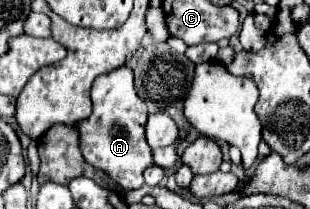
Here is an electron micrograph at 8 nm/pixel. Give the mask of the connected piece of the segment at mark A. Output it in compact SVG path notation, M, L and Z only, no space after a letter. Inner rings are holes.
M128 65L100 75L92 85L94 111L86 123L76 123L80 135L80 151L84 159L112 177L124 191L144 185L144 169L152 165L152 149L144 137L144 125L148 119L146 103L136 95L134 75Z

